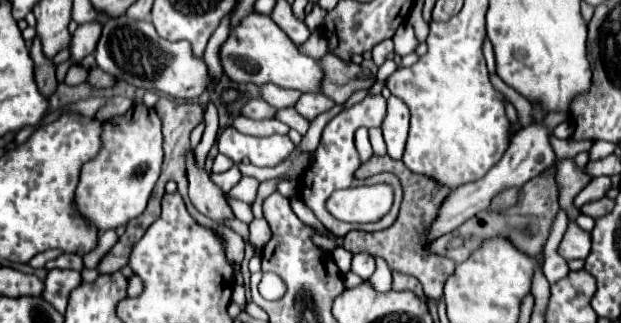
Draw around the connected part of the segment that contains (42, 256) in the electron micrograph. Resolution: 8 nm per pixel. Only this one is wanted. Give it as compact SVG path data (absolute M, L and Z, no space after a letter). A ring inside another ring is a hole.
M44 251L44 253L38 253L36 257L32 257L30 261L28 261L28 265L32 267L32 269L40 269L40 267L44 267L44 263L46 261L50 261L50 259L56 259L58 255L62 255L62 251Z

